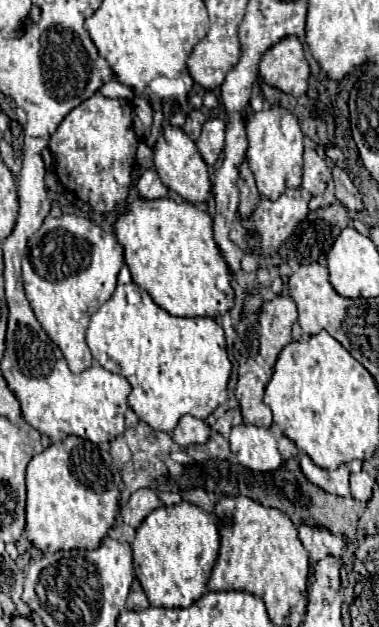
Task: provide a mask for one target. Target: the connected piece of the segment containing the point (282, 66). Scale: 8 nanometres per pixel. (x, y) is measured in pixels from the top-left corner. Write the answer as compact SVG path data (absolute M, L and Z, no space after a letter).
M288 36L272 46L260 62L260 76L266 84L292 94L302 96L308 90L310 66L304 56L304 46L296 36Z

